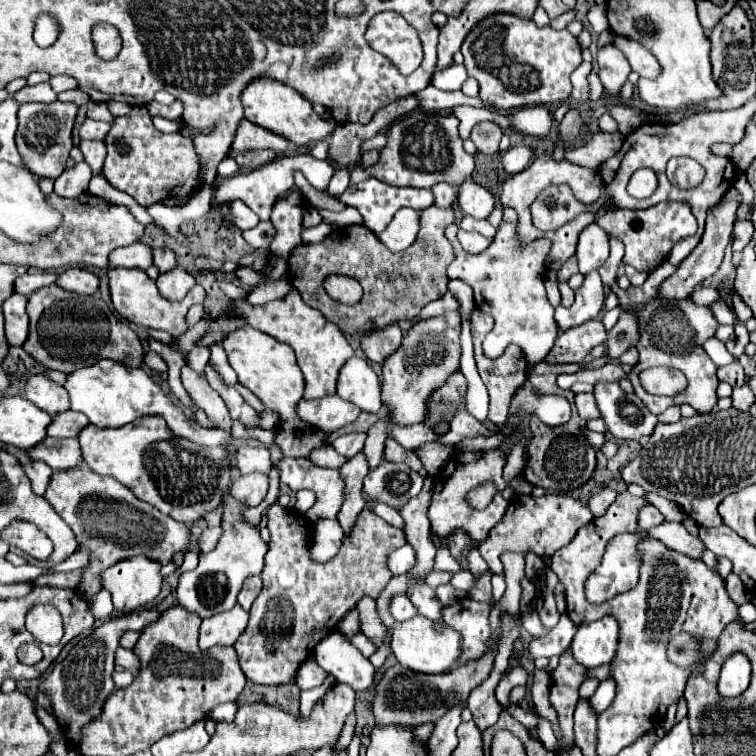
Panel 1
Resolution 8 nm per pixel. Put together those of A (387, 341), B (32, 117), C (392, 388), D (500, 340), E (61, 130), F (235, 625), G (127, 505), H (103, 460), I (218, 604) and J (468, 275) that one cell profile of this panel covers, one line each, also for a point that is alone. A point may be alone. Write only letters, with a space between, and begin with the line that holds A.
A
B E
C
D J
F
G
H
I

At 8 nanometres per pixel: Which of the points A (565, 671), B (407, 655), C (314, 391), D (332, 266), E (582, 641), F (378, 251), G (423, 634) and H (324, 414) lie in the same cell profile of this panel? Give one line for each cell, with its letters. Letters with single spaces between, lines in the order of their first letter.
A
B G
C
D F
E
H

